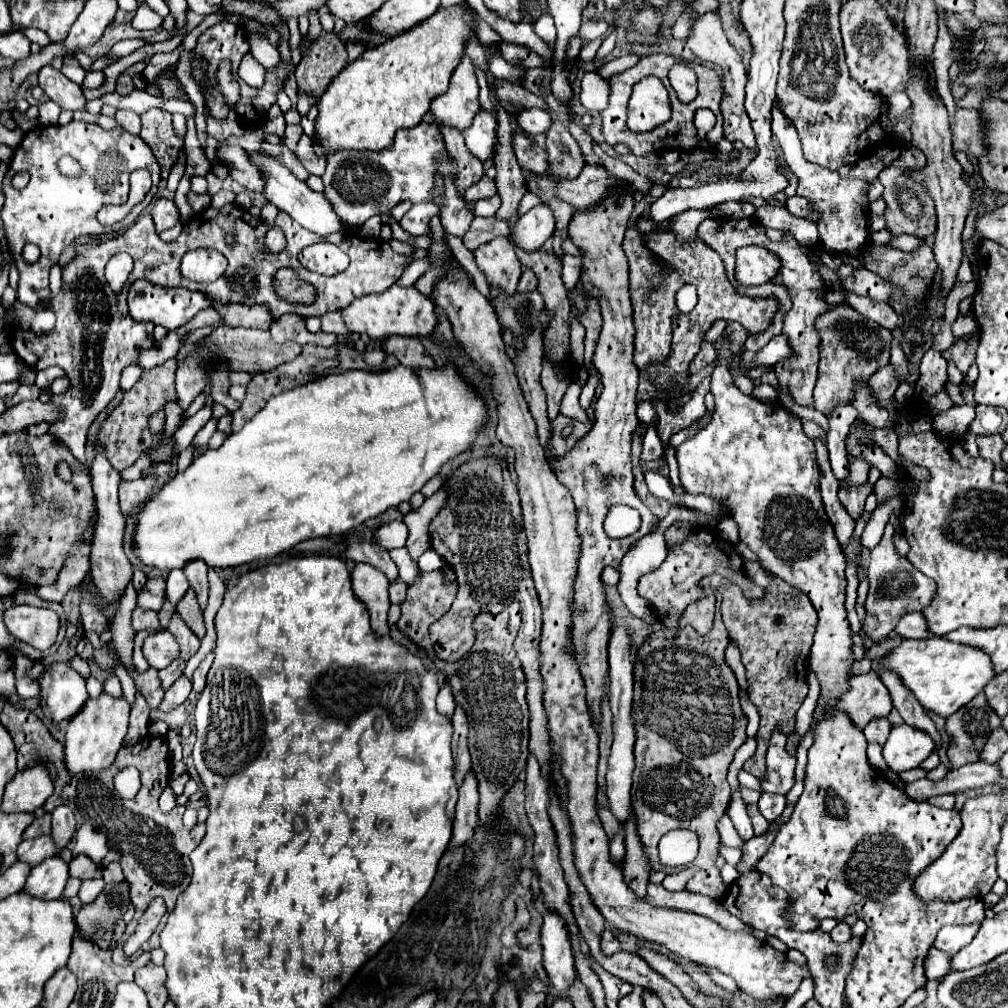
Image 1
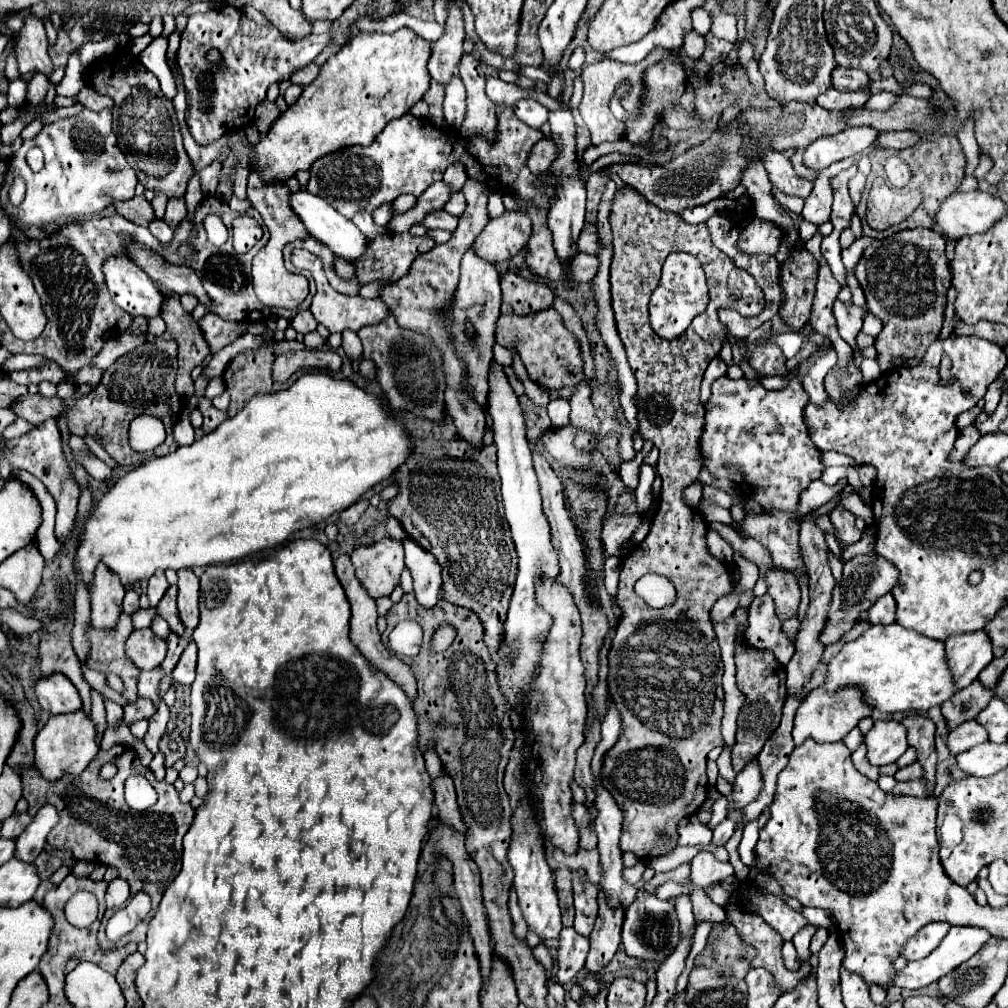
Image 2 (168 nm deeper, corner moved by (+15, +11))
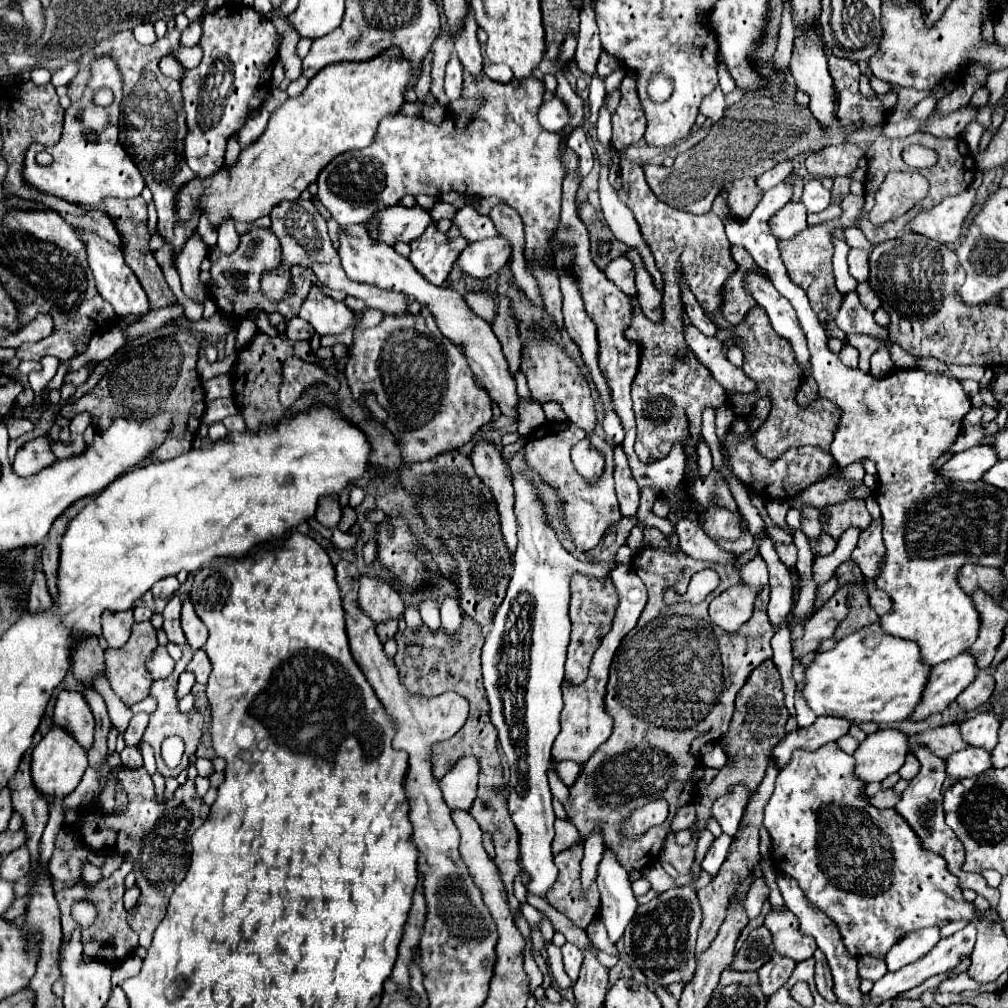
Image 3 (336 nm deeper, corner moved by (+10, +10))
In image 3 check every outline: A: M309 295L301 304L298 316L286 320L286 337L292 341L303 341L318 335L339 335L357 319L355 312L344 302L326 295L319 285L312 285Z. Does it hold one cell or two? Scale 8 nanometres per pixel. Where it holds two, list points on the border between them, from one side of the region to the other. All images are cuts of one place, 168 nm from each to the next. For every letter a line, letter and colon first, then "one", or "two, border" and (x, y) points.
A: two, border (298, 316), (304, 318), (312, 326), (316, 334)

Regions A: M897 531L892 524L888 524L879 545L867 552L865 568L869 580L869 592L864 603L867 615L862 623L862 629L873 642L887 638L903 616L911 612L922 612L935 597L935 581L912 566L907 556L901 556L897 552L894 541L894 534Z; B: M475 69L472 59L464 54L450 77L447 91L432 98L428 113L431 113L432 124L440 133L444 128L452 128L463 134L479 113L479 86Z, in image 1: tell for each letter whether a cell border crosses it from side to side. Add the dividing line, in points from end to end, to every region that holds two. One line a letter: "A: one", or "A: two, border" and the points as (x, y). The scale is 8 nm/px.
A: one
B: one

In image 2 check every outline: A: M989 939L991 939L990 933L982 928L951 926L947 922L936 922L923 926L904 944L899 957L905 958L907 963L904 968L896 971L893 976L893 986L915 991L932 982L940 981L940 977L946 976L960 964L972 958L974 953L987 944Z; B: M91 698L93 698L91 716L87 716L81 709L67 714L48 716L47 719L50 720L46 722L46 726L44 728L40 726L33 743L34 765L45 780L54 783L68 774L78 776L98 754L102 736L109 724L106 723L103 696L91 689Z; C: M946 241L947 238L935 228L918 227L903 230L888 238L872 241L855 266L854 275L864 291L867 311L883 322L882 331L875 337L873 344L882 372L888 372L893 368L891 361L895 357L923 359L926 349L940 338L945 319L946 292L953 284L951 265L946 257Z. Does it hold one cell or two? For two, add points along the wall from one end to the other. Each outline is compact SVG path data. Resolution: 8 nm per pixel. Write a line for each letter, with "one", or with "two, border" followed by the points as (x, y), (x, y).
A: two, border (951, 927), (932, 951), (922, 958), (907, 962)
B: two, border (91, 716), (95, 730), (94, 740), (99, 748)
C: one

